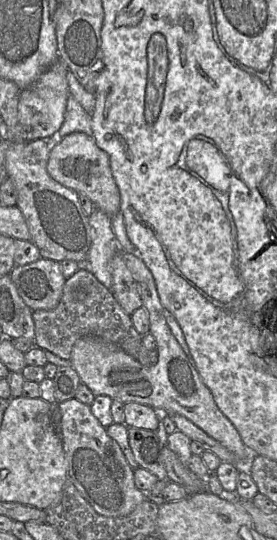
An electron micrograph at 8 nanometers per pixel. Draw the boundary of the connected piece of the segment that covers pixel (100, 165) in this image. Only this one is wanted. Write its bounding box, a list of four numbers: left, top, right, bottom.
[47,132,121,218]

